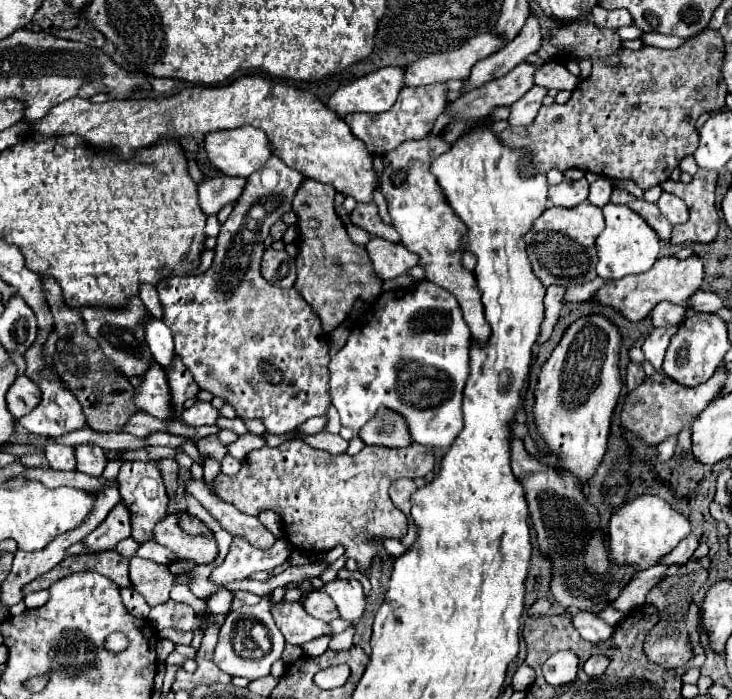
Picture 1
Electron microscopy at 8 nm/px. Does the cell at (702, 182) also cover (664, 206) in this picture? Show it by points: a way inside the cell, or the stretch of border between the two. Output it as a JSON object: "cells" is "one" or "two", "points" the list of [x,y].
{"cells":"two","points":[[664,191],[675,194],[675,196],[683,200],[690,212],[688,222],[673,225]]}

